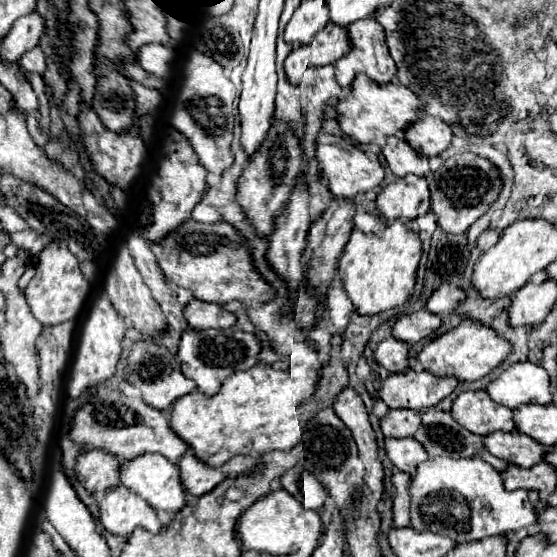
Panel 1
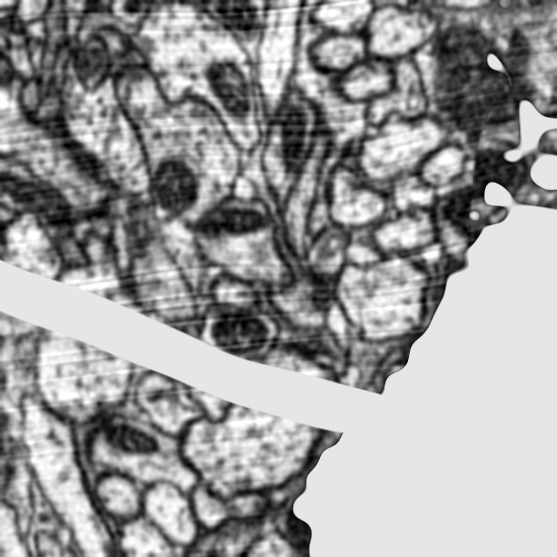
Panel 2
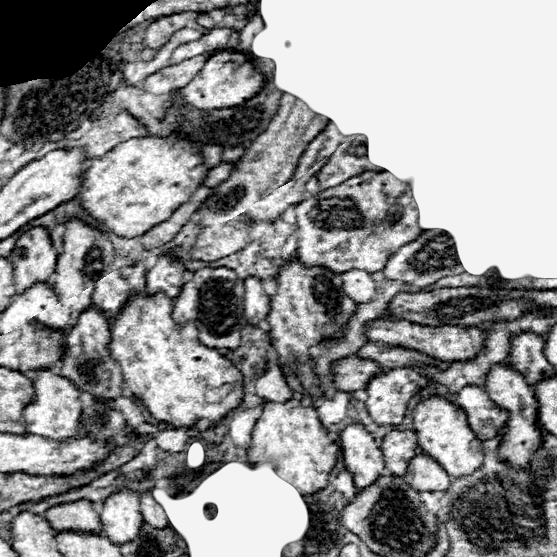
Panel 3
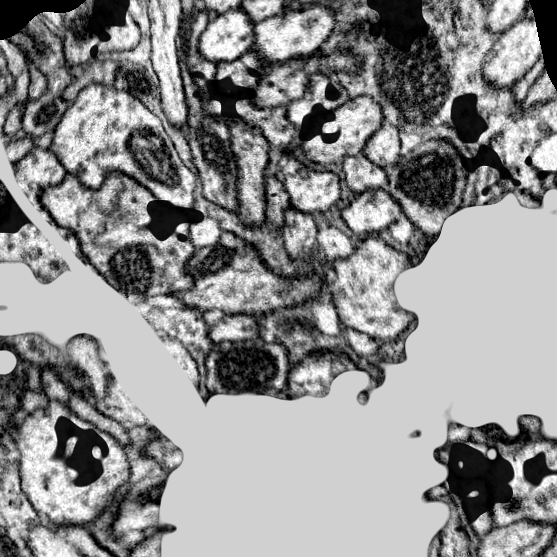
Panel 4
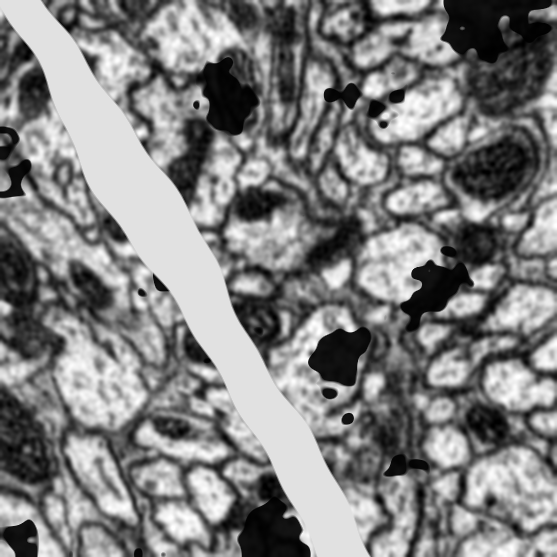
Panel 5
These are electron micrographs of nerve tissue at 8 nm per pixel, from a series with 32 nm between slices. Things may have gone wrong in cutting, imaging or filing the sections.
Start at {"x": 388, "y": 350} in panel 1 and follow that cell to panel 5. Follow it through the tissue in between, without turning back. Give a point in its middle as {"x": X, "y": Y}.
{"x": 433, "y": 335}

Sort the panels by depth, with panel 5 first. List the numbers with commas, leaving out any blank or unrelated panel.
5, 3, 4, 2, 1

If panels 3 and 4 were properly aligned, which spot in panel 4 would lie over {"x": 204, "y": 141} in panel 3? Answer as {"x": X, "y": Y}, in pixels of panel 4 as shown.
{"x": 24, "y": 414}

